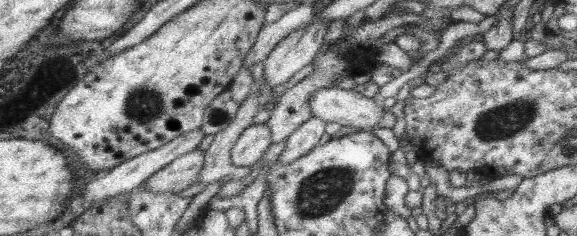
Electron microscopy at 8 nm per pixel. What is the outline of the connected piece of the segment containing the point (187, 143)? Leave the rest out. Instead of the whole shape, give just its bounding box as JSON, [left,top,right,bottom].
[79,129,204,203]

